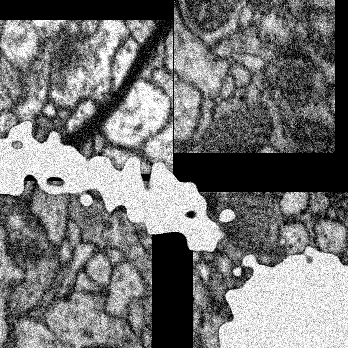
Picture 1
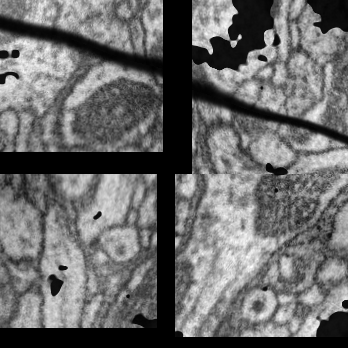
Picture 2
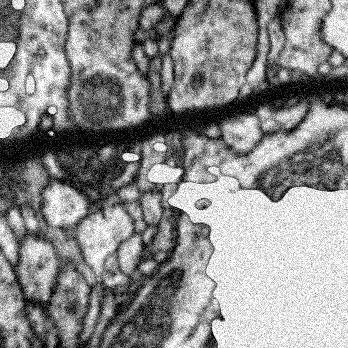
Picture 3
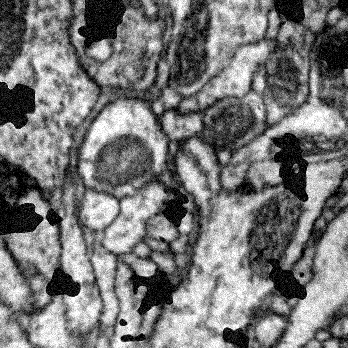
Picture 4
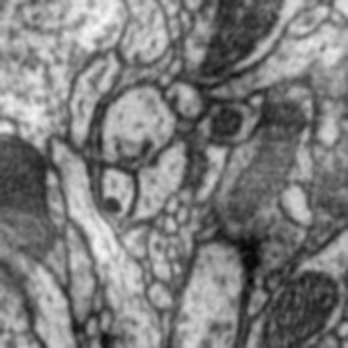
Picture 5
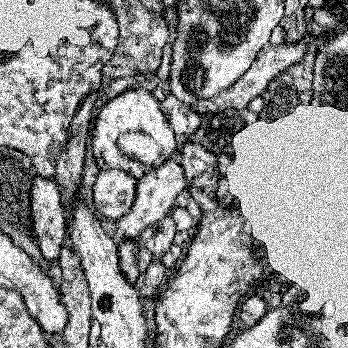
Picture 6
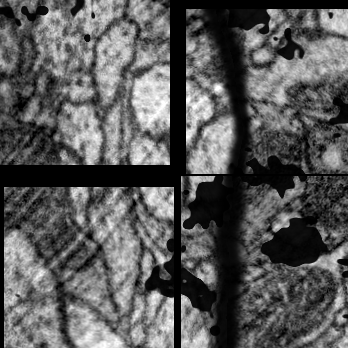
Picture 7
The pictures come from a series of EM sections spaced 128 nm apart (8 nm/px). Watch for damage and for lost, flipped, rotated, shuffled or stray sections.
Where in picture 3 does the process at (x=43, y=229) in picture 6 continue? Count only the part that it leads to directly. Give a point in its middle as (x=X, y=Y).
(x=39, y=269)

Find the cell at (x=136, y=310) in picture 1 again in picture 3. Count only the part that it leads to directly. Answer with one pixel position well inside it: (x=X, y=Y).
(x=153, y=213)

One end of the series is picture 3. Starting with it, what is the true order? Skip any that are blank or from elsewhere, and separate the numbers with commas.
3, 2, 4, 6, 5, 7, 1

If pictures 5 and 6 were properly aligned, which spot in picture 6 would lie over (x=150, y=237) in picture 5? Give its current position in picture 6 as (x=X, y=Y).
(x=154, y=233)

